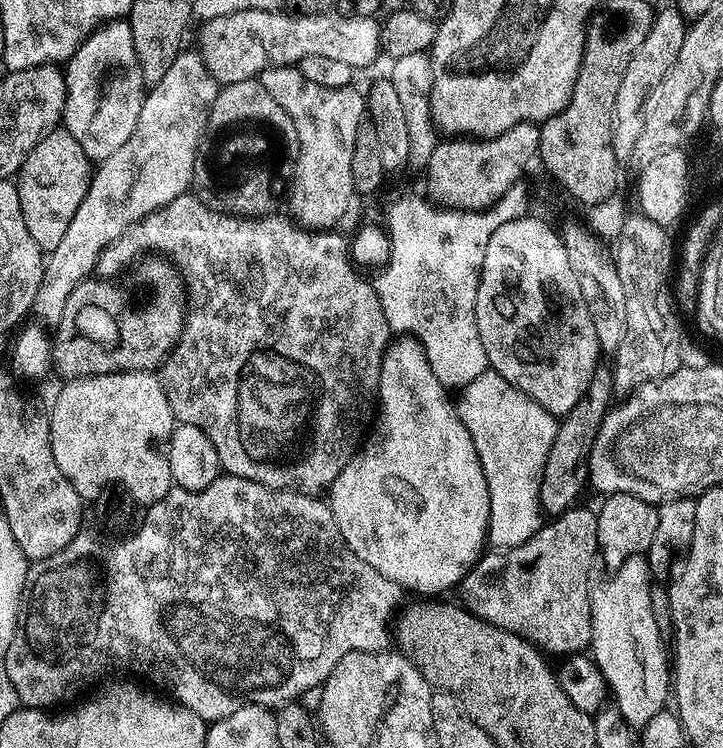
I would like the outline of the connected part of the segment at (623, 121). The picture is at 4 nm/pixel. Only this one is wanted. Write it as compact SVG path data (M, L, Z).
M675 6L660 8L654 22L650 26L650 34L646 34L646 42L638 46L634 58L630 58L630 66L626 74L622 74L622 83L618 86L618 94L614 96L614 114L612 115L612 145L617 161L627 161L634 150L634 142L638 142L638 134L642 134L642 118L646 110L646 102L658 90L658 82L666 78L666 70L674 66L678 58L678 50L682 50L686 21L684 15Z

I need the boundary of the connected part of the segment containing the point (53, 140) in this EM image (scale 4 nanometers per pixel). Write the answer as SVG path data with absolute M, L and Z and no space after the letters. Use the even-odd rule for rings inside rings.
M66 130L46 134L46 138L42 138L34 150L30 150L15 185L22 202L26 230L30 230L30 238L34 238L42 250L56 248L62 238L66 238L66 230L70 230L70 222L82 198L86 198L93 175L93 161L88 159L86 150L78 146L78 138Z

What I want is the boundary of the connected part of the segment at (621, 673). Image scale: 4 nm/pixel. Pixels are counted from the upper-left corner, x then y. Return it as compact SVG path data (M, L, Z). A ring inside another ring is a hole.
M643 555L627 556L615 565L616 573L591 585L592 589L592 642L590 655L602 670L608 691L616 700L614 707L633 730L644 727L654 714L658 714L670 700L670 656L666 651L665 637L654 622L654 610L650 610L650 586L654 582L648 571L648 561Z

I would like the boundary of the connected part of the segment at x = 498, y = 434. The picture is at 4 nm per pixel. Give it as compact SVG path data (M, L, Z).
M492 367L478 374L478 377L459 391L456 413L460 415L462 426L470 430L472 441L480 451L480 461L484 463L484 473L488 479L490 518L487 543L496 550L522 546L522 542L530 539L542 523L540 510L542 469L546 466L546 458L550 458L550 446L554 446L554 434L558 434L560 420L542 406L538 406L538 402L534 402L528 395L522 394L512 383L506 382L506 378Z

